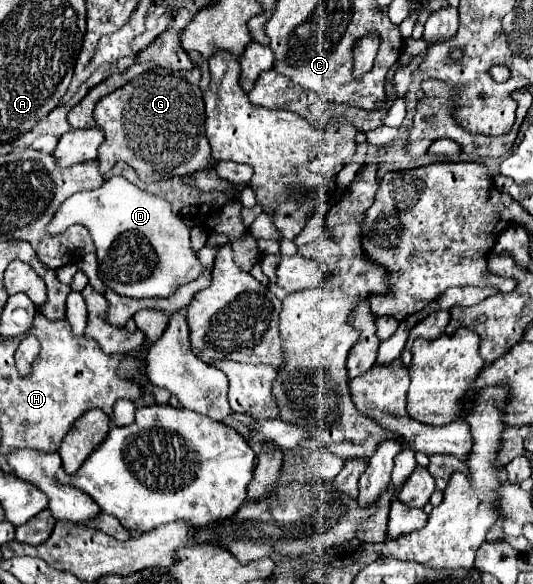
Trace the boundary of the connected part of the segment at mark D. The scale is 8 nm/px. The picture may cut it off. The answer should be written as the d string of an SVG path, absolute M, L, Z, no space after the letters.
M112 176L106 180L100 188L90 192L78 192L70 196L54 214L52 222L46 226L46 232L50 236L66 232L70 226L82 224L88 228L90 236L96 248L98 263L98 275L102 274L102 282L106 288L114 290L120 296L128 298L168 298L172 292L176 292L178 286L196 280L202 272L202 266L196 258L196 254L190 250L190 228L186 222L172 212L172 206L158 196L146 194L132 182L128 182L122 176Z

